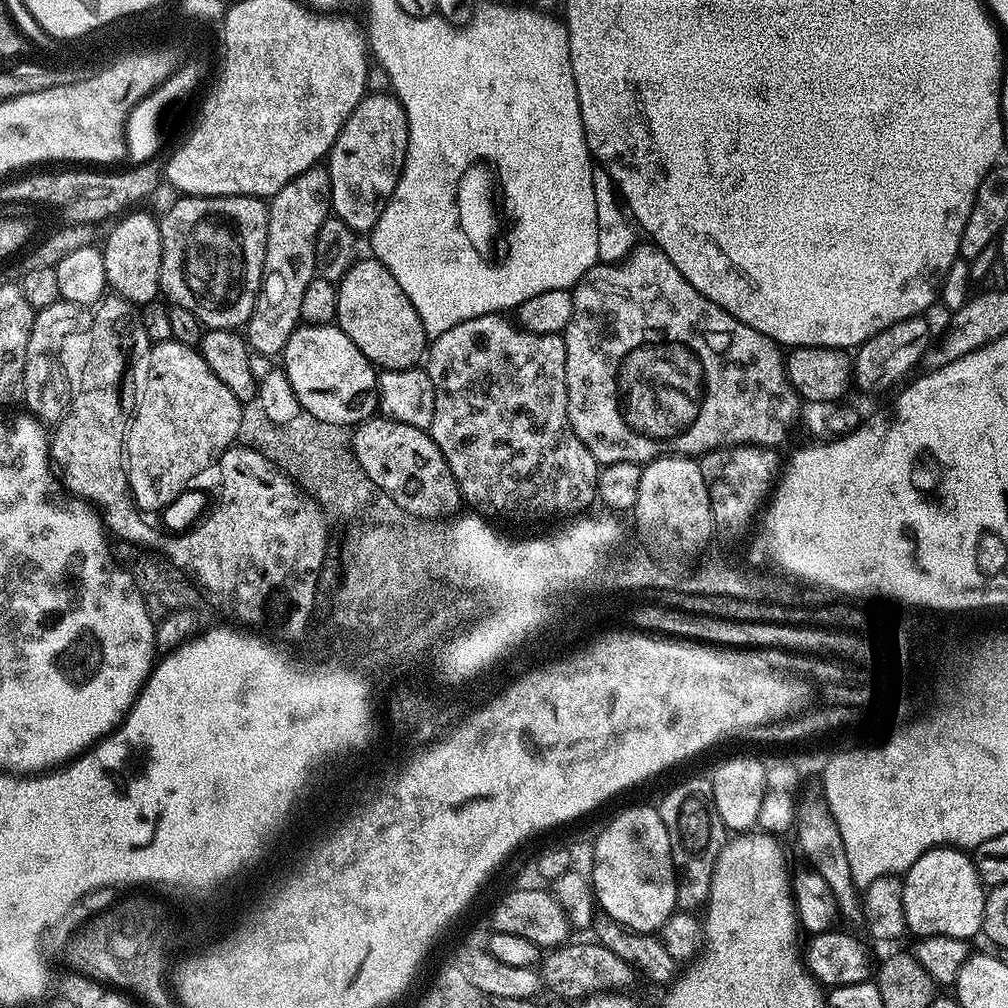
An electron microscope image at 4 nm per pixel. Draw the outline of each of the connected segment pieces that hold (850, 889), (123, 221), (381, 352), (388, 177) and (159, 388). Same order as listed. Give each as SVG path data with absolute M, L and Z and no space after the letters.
M820 802L810 804L797 813L794 825L794 836L798 838L801 852L806 856L813 871L826 881L832 896L839 919L850 924L849 927L861 927L864 923L864 907L860 890L853 880L850 862L847 861L846 848L842 845L842 836L837 830L837 824L829 815L827 807Z
M132 210L121 215L111 225L108 237L102 243L108 288L115 295L123 296L131 304L143 306L161 295L160 271L162 270L162 234L159 219L148 212Z
M357 259L338 282L334 323L377 369L406 370L417 367L425 359L430 344L422 318L418 318L414 302L406 298L406 290L398 286L394 274L390 274L380 260L367 259Z
M365 95L354 106L326 157L330 208L335 219L346 222L351 232L371 233L386 202L394 194L408 149L408 119L395 95Z
M162 340L153 343L146 353L148 359L148 369L144 372L144 385L140 388L140 401L136 404L136 413L132 416L132 425L127 425L126 439L122 445L123 455L126 457L126 467L128 469L128 489L132 492L132 500L136 507L145 514L160 512L163 508L168 508L184 491L188 488L188 483L195 476L200 476L212 463L219 461L223 452L233 447L237 443L240 434L240 423L242 422L242 405L234 394L230 394L230 389L225 386L219 378L214 375L214 370L206 366L206 362L200 357L199 351L193 345L179 344L176 340Z

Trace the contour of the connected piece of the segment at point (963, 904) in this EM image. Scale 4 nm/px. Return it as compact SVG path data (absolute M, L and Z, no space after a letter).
M951 846L931 848L914 866L903 873L902 879L902 910L906 910L907 931L913 932L913 937L945 936L971 941L972 936L979 937L984 927L984 898L986 885L980 881L980 873L976 870L975 859L967 851Z

